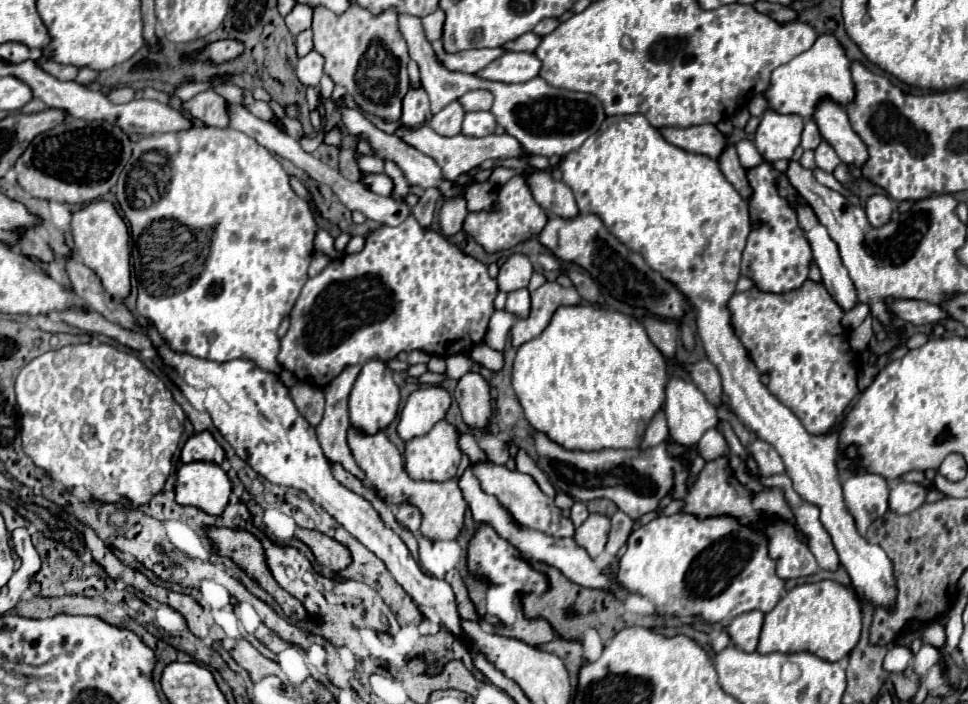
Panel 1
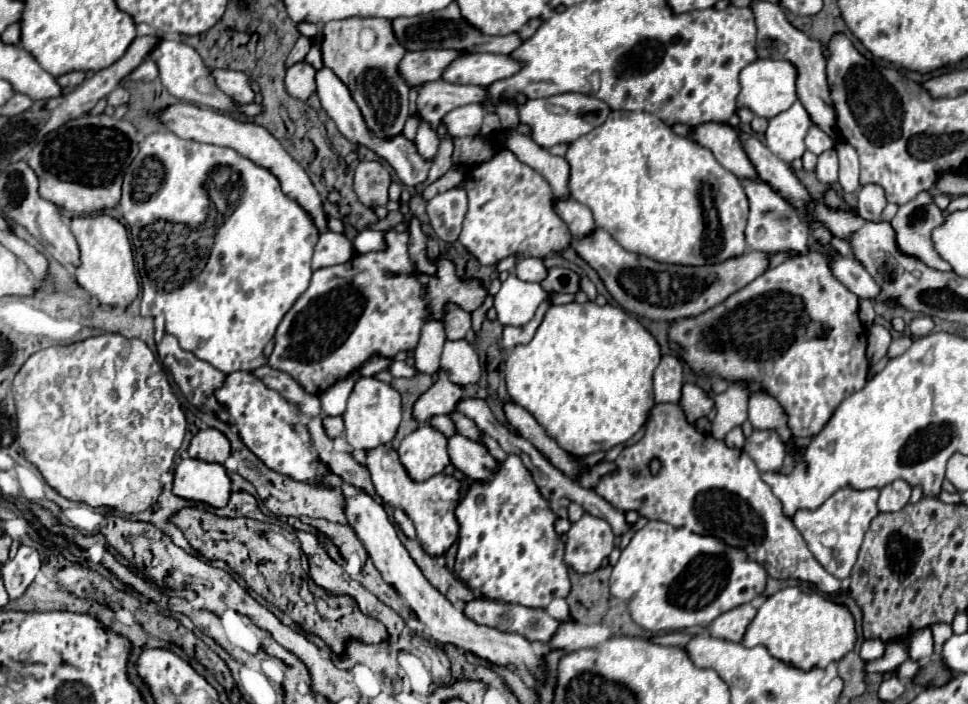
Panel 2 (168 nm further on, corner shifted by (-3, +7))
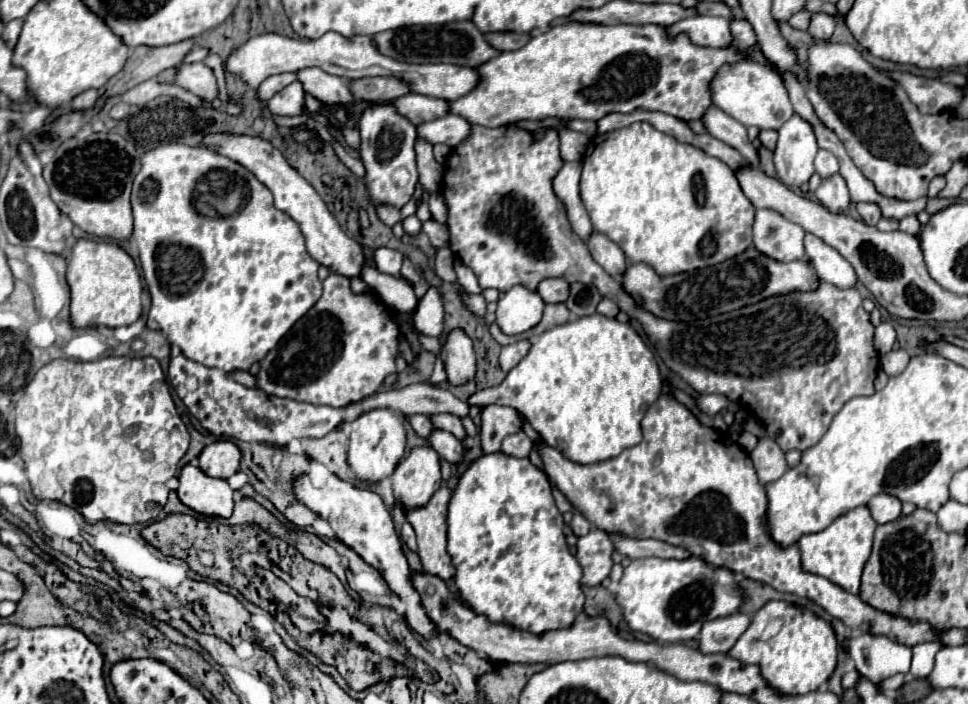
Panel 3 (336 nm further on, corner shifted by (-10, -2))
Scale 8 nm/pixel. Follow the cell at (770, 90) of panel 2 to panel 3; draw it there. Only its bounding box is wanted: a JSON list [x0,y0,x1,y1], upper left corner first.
[710,61,794,129]

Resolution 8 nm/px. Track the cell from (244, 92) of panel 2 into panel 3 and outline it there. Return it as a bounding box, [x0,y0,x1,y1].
[174,63,218,101]

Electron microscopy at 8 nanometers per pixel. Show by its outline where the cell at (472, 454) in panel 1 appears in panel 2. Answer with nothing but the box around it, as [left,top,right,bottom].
[429,416,457,438]

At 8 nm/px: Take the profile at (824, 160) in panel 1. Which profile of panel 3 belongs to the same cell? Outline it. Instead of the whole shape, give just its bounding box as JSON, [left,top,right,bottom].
[816,175,850,213]

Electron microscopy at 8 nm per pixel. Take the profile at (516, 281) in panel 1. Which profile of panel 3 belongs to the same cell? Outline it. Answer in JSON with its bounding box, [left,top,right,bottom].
[538,279,570,303]

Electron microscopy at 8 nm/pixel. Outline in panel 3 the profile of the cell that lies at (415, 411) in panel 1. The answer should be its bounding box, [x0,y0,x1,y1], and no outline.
[468,315,662,465]

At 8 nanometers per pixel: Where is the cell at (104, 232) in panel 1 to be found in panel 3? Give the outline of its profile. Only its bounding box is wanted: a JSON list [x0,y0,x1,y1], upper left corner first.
[66,239,142,329]

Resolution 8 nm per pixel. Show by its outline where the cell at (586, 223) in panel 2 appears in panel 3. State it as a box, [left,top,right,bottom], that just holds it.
[588,233,626,277]

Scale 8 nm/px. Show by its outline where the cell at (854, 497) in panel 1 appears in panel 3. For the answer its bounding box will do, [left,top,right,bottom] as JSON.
[798,507,876,595]

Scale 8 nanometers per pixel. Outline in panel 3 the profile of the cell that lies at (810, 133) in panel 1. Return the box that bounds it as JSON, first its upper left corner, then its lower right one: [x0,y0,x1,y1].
[816,149,838,179]

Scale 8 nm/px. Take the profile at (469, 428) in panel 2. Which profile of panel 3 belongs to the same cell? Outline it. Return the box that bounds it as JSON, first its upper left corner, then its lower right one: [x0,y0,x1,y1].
[430,413,466,439]

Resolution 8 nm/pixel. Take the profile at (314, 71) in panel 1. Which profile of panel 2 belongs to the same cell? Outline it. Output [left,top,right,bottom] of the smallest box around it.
[285,62,317,100]

